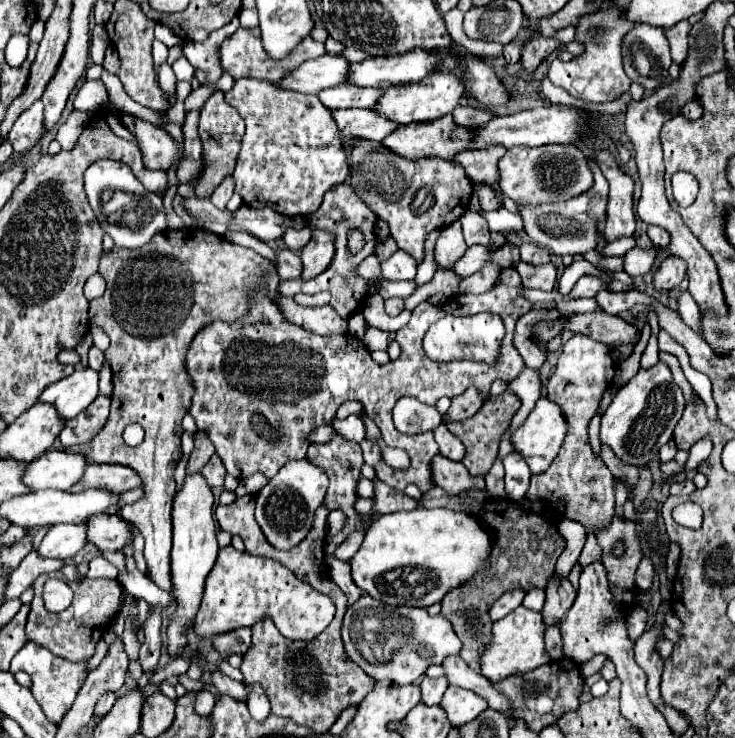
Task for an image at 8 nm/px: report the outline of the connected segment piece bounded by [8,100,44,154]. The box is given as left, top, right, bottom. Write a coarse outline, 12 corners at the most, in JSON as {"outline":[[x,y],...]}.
{"outline":[[42,102],[14,122],[8,140],[26,152],[42,134]]}

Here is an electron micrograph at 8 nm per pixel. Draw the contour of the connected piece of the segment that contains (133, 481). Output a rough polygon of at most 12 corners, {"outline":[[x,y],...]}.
{"outline":[[90,464],[70,490],[106,486],[126,492],[140,486],[128,466]]}

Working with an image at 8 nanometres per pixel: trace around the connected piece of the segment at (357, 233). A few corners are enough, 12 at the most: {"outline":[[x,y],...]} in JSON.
{"outline":[[348,230],[348,254],[364,248],[362,230]]}

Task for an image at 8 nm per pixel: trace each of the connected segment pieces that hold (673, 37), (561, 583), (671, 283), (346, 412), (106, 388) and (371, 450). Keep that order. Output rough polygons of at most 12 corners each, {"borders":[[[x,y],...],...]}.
{"borders":[[[686,20],[666,30],[672,61],[679,65],[688,55]],[[552,576],[546,586],[544,622],[560,624],[576,590]],[[668,256],[654,274],[658,290],[672,290],[686,278],[686,262]],[[344,402],[338,408],[336,418],[350,414],[362,414],[360,402]],[[108,362],[100,370],[100,394],[110,396],[112,372]],[[362,440],[364,462],[376,466],[382,450],[374,442]]]}

